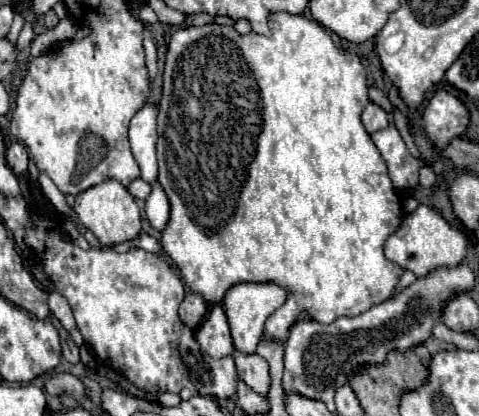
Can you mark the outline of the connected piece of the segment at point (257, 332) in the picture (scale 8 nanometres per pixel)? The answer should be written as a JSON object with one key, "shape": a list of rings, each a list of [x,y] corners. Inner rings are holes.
{"shape":[[[236,284],[228,290],[228,294],[224,298],[224,310],[226,310],[226,316],[228,316],[234,348],[238,352],[254,354],[254,350],[256,350],[256,346],[262,338],[262,328],[264,328],[266,318],[278,306],[282,306],[284,300],[286,300],[286,290],[276,286],[276,284]]]}

